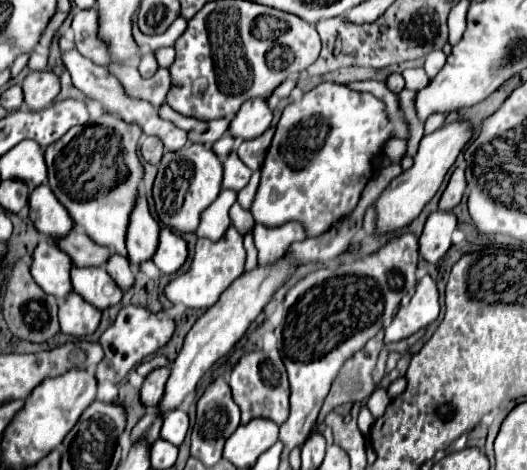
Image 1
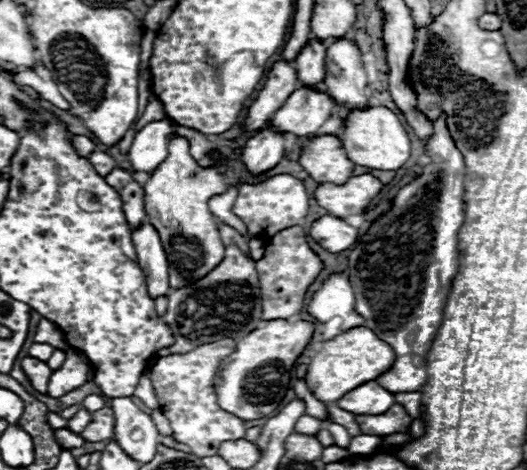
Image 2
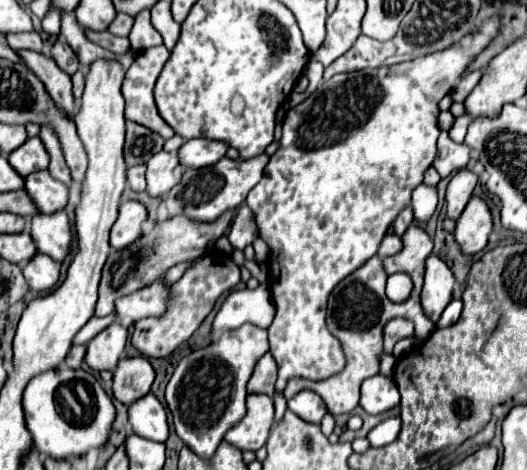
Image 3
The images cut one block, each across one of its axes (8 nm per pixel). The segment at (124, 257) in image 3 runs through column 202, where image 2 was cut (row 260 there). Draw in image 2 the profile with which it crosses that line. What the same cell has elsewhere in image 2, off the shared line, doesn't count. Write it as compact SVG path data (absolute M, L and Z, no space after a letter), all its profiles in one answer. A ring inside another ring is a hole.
M218 224L220 238L224 244L224 260L210 272L198 280L198 284L174 290L168 296L166 322L170 324L176 344L168 348L166 354L184 354L194 346L202 346L206 342L214 342L220 338L242 338L248 332L256 330L262 322L262 298L258 288L258 272L254 268L254 260L248 252L248 242L230 226Z

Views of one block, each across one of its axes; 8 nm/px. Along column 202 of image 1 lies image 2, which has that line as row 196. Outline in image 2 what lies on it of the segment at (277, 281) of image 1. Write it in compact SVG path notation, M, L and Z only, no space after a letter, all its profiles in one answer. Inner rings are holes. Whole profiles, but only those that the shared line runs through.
M372 174L352 176L346 184L318 184L314 190L316 202L330 212L330 216L346 218L352 214L360 214L370 200L380 192L382 182Z

